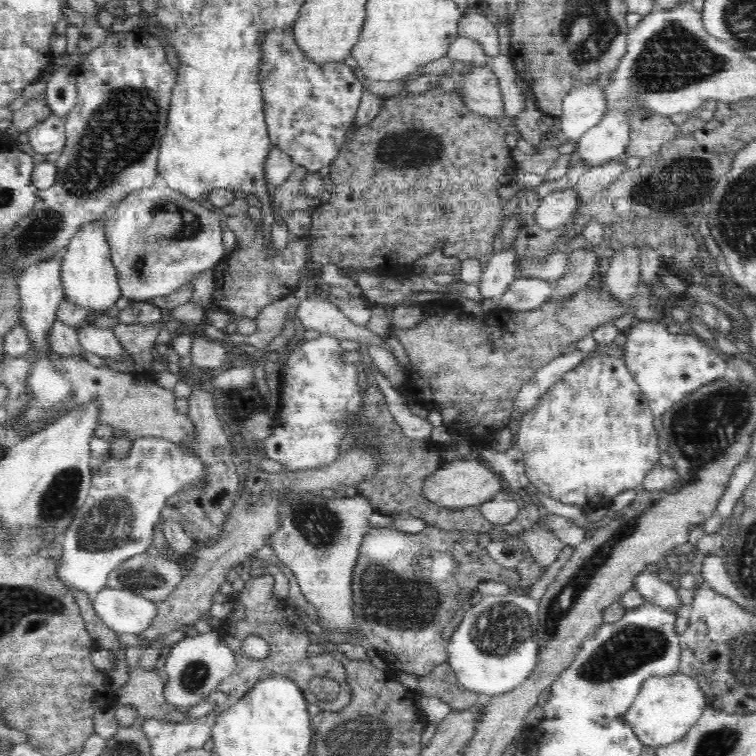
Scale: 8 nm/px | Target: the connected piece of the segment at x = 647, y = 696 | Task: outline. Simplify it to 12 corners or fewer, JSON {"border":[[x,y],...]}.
{"border":[[650,676],[624,719],[644,746],[682,740],[707,708],[695,676]]}

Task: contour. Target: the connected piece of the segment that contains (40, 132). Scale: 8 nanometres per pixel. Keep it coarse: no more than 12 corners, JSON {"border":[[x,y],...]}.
{"border":[[51,114],[27,134],[34,152],[62,152],[64,118]]}

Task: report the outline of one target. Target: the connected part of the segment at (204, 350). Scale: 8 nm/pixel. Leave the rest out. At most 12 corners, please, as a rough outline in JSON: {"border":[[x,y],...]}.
{"border":[[193,339],[189,364],[219,371],[229,358],[221,340]]}

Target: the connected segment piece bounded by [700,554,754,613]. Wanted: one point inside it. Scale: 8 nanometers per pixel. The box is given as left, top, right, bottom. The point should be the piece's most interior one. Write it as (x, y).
(714, 570)

